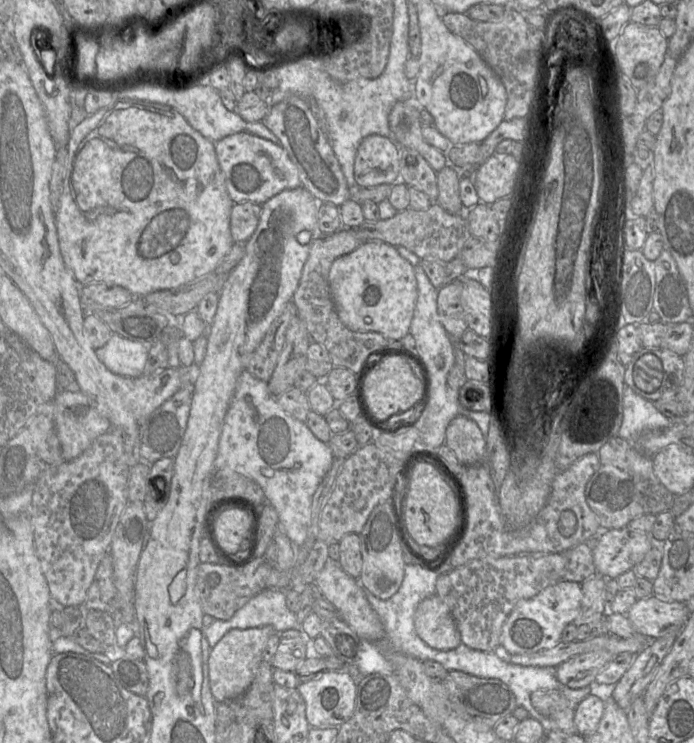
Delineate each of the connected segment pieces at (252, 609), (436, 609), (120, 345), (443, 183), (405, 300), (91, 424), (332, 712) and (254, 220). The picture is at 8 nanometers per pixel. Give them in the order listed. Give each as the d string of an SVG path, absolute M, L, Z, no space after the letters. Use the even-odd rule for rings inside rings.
M264 589L251 597L229 620L216 619L205 627L205 635L211 648L231 629L272 626L276 632L301 629L296 613L286 606L287 589Z
M437 594L419 603L414 614L414 627L416 634L433 649L452 650L462 643L448 605Z
M112 333L107 343L95 352L98 359L112 373L125 377L139 377L146 365L150 346Z
M446 165L440 171L436 173L436 183L438 188L438 196L433 203L439 204L444 210L447 212L461 213L462 211L462 203L459 196L459 181L461 176L468 174L461 174L459 170L455 170L452 165Z
M367 241L362 243L362 245L357 247L354 251L343 255L333 261L328 276L328 282L339 319L350 330L358 332L378 332L391 341L400 340L409 333L418 297L417 281L414 273L414 266L398 253L396 247L381 241Z
M59 391L54 402L56 432L65 461L78 458L98 436L112 428L110 421L98 411L92 399L81 391Z
M325 671L321 677L300 683L296 689L305 701L306 719L310 727L340 727L353 715L357 684L348 671Z
M251 202L232 206L230 232L234 243L246 243L255 232L261 214L261 205Z

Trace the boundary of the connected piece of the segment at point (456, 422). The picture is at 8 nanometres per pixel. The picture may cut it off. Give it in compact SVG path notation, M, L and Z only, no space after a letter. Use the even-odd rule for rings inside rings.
M465 416L452 419L446 429L445 444L462 465L471 466L484 462L486 439L472 419Z

